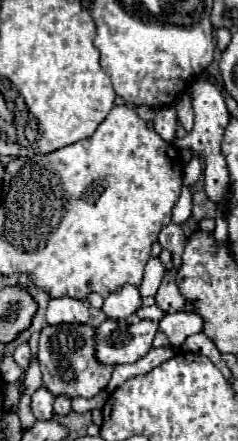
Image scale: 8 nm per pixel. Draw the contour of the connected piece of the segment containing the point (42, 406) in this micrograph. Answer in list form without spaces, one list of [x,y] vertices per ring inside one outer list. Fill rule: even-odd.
[[[42,386],[32,394],[32,412],[38,420],[50,420],[54,416],[52,412],[52,404],[54,404],[54,396]]]

